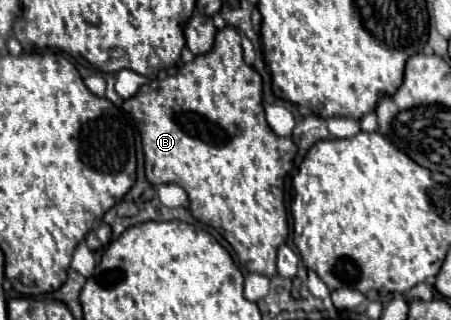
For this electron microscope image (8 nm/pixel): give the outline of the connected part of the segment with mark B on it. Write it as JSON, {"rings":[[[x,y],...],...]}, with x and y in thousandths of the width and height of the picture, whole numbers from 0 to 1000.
{"rings":[[[503,81],[494,94],[481,100],[477,113],[477,144],[468,163],[459,169],[446,169],[446,175],[432,175],[428,194],[419,200],[406,200],[397,213],[397,225],[388,238],[370,238],[361,250],[344,244],[344,250],[330,250],[313,281],[308,294],[299,294],[295,306],[277,313],[273,319],[273,344],[282,356],[290,356],[308,394],[308,419],[313,419],[313,450],[317,450],[317,475],[322,475],[322,550],[335,575],[366,575],[366,569],[384,569],[384,575],[397,575],[401,588],[410,588],[410,600],[419,606],[419,650],[424,650],[424,669],[477,713],[508,763],[512,775],[521,781],[525,806],[530,806],[530,825],[534,838],[543,838],[548,850],[570,850],[570,856],[583,856],[592,869],[610,863],[614,856],[614,831],[610,831],[610,806],[614,806],[614,775],[623,763],[632,763],[636,750],[636,725],[641,725],[641,706],[636,706],[636,663],[632,663],[632,638],[627,638],[627,556],[632,544],[650,525],[650,494],[654,494],[654,475],[659,475],[659,456],[650,450],[645,431],[623,431],[614,425],[592,375],[588,375],[588,350],[583,350],[583,331],[579,331],[579,238],[539,194],[539,150],[534,150],[534,113],[530,100],[517,88],[517,81]]]}

